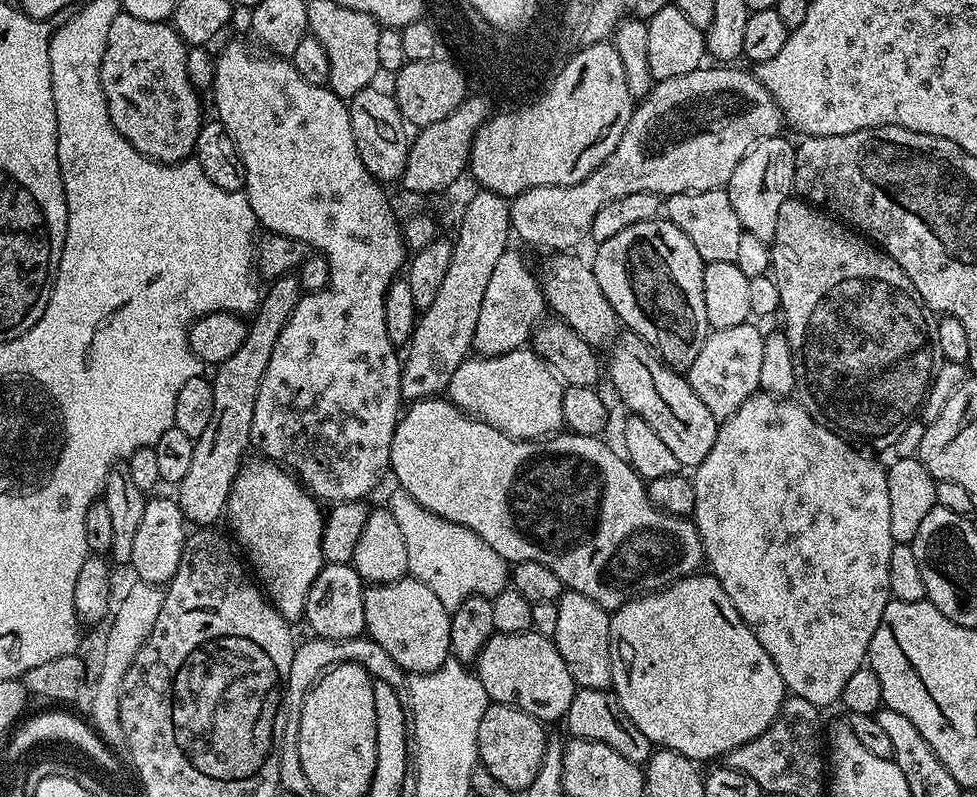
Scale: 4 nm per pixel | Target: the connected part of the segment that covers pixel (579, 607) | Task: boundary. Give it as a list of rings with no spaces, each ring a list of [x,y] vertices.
[[[566,590],[556,601],[558,606],[558,630],[554,643],[562,662],[570,670],[574,682],[581,688],[611,689],[612,667],[610,666],[610,616],[586,594]]]

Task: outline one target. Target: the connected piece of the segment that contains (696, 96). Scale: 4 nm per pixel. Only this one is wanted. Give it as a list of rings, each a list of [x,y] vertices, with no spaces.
[[[714,66],[695,68],[690,74],[678,74],[678,78],[657,80],[647,96],[633,107],[632,117],[618,142],[618,146],[590,173],[585,180],[566,186],[538,186],[518,194],[511,201],[512,231],[521,236],[528,244],[536,248],[552,248],[553,253],[564,254],[589,239],[594,217],[606,202],[614,202],[626,194],[653,192],[661,198],[667,198],[679,192],[701,192],[724,188],[734,166],[758,141],[782,132],[780,107],[772,95],[762,86],[751,71],[743,72],[738,66]]]

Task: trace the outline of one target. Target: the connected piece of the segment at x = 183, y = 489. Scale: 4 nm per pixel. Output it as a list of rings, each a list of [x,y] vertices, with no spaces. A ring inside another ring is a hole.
[[[292,274],[276,277],[267,287],[268,293],[259,297],[256,311],[251,317],[246,342],[242,342],[242,347],[232,357],[226,358],[226,362],[215,365],[213,372],[216,373],[210,376],[214,394],[214,414],[202,436],[195,439],[190,471],[178,485],[178,503],[184,511],[185,521],[189,525],[196,524],[192,526],[212,526],[219,516],[221,519],[225,515],[234,478],[240,473],[242,461],[245,459],[244,451],[249,451],[252,443],[254,406],[258,402],[258,386],[262,386],[262,374],[266,374],[266,365],[270,362],[270,354],[274,354],[274,342],[278,342],[278,334],[282,334],[282,326],[290,322],[290,314],[294,314],[294,306],[298,306],[302,295],[299,279]]]

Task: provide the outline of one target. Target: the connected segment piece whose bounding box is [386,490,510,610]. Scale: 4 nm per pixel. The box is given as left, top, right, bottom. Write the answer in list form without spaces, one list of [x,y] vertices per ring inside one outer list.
[[[399,490],[393,492],[393,496],[386,501],[386,507],[394,514],[394,522],[398,522],[398,527],[402,529],[409,573],[416,580],[426,582],[442,606],[454,610],[462,606],[466,598],[491,598],[509,587],[509,565],[494,550],[490,550],[490,546],[482,542],[474,530],[458,526],[456,522],[446,522],[446,518],[438,518],[438,514],[418,506],[410,494]]]

